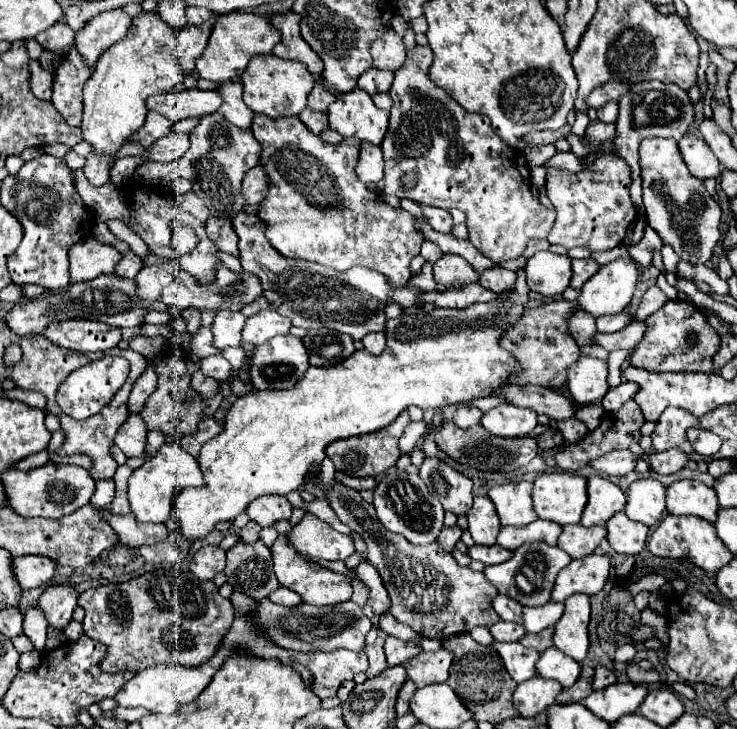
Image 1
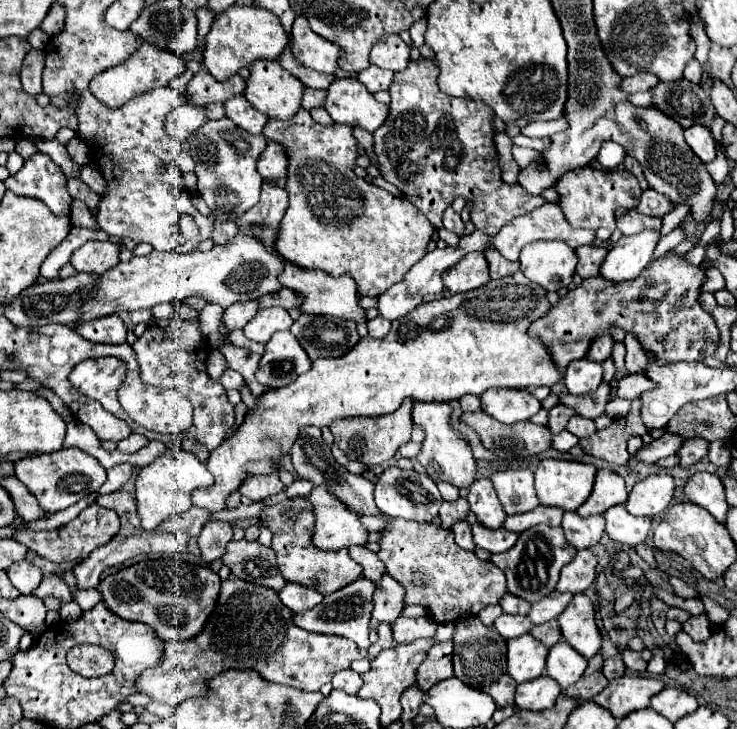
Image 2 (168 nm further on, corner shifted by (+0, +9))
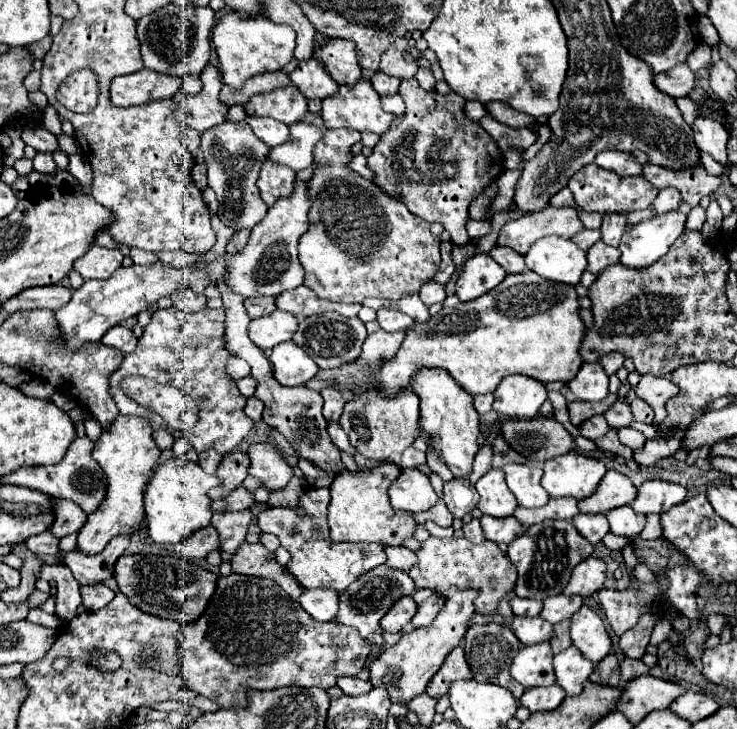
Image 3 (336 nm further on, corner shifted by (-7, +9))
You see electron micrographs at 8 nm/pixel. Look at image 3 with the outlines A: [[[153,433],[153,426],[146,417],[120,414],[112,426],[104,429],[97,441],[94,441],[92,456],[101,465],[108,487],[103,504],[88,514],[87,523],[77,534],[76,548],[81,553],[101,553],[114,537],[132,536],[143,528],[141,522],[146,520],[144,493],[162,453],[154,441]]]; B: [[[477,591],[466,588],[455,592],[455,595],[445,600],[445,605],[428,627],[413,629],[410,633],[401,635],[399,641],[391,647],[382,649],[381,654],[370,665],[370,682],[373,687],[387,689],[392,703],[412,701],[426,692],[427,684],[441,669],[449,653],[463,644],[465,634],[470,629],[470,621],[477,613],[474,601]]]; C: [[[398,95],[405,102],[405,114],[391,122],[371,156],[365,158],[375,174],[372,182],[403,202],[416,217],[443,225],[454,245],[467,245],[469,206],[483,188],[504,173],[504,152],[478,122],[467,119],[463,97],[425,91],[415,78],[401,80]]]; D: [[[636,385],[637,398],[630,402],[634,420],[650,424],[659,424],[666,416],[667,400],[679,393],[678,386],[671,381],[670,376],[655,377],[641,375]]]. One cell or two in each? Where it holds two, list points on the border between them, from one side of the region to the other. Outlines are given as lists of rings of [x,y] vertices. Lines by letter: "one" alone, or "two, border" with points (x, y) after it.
A: one
B: one
C: one
D: two, border (637, 397), (642, 398), (652, 409), (654, 423)

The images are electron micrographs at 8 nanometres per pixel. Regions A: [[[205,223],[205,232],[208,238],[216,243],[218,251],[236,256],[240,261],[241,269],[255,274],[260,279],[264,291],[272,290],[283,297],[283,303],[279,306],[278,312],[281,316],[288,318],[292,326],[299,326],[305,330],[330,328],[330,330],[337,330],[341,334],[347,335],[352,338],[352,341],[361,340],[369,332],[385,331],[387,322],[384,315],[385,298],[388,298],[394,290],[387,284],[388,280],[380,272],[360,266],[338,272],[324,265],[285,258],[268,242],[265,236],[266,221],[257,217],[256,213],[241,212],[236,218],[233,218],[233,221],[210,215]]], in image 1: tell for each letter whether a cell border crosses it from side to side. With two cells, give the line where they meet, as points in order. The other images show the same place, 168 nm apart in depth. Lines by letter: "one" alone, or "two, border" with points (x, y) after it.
A: two, border (233, 221), (232, 227), (238, 239), (237, 256)

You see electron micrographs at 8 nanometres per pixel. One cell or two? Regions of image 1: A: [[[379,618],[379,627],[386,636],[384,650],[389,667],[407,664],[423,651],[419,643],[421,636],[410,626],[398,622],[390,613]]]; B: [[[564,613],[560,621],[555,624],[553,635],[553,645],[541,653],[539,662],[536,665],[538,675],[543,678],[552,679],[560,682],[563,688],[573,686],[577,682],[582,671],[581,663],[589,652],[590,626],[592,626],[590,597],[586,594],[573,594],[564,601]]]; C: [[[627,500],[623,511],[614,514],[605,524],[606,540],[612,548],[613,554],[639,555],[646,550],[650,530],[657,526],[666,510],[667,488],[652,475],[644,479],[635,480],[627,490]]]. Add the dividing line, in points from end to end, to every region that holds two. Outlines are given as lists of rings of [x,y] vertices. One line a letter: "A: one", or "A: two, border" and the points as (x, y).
A: two, border (386, 636), (388, 634), (395, 635), (401, 639), (415, 639), (418, 641)
B: two, border (552, 645), (555, 645), (580, 663)
C: two, border (623, 510), (634, 521), (640, 521), (651, 528)

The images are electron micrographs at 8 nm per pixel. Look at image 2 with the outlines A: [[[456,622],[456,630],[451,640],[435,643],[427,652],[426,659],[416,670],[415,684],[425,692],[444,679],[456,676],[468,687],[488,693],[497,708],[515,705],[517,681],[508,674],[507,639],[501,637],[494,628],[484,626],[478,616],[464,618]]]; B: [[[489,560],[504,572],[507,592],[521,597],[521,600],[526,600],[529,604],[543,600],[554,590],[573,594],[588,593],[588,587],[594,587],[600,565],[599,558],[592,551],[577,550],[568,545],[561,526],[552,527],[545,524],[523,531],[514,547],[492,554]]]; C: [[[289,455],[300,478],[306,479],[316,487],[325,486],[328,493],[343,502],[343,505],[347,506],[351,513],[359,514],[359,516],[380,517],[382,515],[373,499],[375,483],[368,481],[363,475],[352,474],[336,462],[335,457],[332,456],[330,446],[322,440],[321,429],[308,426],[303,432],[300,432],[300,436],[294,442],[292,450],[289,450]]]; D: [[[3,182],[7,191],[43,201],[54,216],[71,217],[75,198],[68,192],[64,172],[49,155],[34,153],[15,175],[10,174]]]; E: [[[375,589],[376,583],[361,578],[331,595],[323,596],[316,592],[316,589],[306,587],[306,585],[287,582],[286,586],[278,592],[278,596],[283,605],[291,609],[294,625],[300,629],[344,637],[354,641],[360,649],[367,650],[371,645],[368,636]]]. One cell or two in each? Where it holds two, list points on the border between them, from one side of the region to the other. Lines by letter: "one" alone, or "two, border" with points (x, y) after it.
A: two, border (451, 640), (452, 670), (454, 675)
B: two, border (577, 550), (560, 570), (555, 589)
C: one
D: one
E: two, border (323, 596), (321, 601), (313, 607), (303, 611), (292, 612)

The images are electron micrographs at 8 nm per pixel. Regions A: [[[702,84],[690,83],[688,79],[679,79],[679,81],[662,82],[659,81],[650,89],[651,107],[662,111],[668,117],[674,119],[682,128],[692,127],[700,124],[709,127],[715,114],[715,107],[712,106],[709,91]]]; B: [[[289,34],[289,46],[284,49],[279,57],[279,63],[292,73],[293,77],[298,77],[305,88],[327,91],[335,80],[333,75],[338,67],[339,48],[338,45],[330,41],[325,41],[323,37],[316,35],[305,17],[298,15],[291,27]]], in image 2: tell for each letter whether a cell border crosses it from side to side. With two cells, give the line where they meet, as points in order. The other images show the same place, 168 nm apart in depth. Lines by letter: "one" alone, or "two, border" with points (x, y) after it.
A: one
B: two, border (288, 46), (291, 54), (302, 64), (312, 69), (332, 74)

